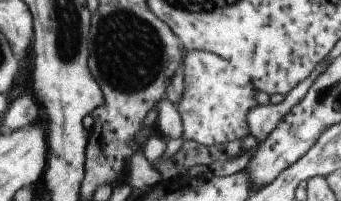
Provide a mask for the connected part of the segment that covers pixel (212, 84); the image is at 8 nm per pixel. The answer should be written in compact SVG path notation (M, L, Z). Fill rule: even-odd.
M192 50L184 52L181 63L183 91L175 107L181 118L182 138L165 143L166 149L158 158L160 161L171 157L186 140L194 140L208 147L248 136L246 112L258 106L254 100L254 86L243 79L241 73L224 57L204 50Z

